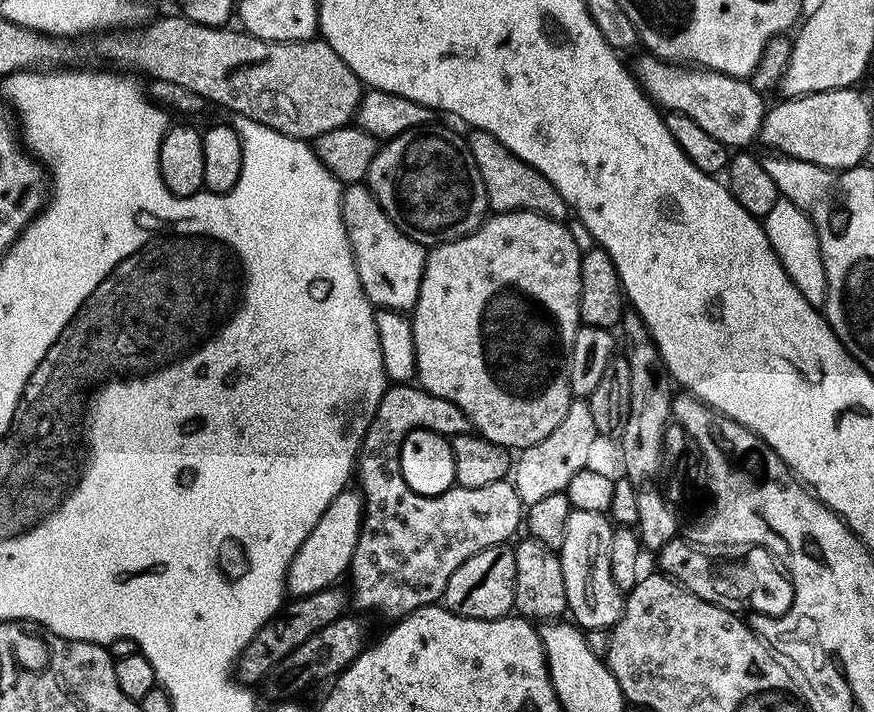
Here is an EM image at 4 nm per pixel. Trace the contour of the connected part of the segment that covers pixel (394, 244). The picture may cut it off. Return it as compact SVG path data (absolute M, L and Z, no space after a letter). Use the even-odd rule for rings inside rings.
M360 182L343 189L340 216L344 220L348 247L352 249L352 260L365 296L381 309L411 313L420 297L426 259L423 246L416 241L419 239L399 228L382 210L372 189Z

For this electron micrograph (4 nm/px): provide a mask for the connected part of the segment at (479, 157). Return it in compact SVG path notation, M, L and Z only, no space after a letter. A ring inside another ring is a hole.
M476 130L471 135L467 137L468 149L472 151L474 162L478 166L478 174L484 183L489 209L496 212L527 210L543 212L544 215L553 218L563 217L563 212L566 212L565 202L559 190L542 173L534 171L525 160L519 160L489 132Z

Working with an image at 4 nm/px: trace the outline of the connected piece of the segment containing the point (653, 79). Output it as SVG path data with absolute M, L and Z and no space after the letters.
M644 54L637 62L634 75L653 104L661 109L669 108L669 113L694 118L694 122L698 122L698 126L702 126L710 138L725 146L748 144L759 137L766 111L765 97L754 90L747 79L712 72L709 68L677 66L666 60L657 60L651 54Z

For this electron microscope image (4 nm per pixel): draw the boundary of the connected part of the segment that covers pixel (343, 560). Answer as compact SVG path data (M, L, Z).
M359 491L337 492L322 518L312 527L311 534L301 542L300 549L296 551L296 557L288 568L286 588L291 595L293 592L296 598L303 598L331 589L335 585L332 583L349 571L349 564L352 562L362 529L363 505Z

